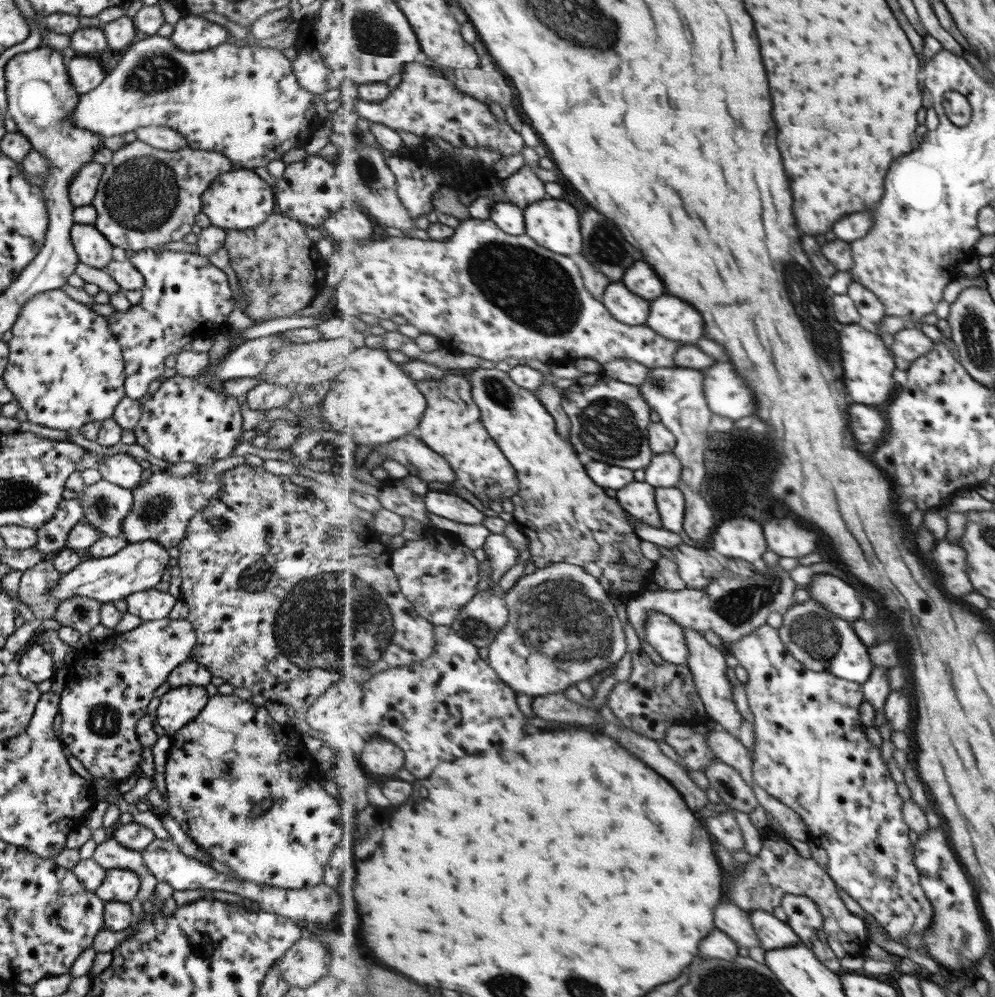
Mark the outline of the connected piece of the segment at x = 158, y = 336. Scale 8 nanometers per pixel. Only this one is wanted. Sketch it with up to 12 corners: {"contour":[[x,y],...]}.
{"contour":[[143,249],[140,301],[105,320],[124,396],[163,360],[222,332],[234,298],[206,256]]}

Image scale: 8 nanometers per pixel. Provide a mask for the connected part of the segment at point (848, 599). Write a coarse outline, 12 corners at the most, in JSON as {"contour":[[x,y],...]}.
{"contour":[[818,574],[812,599],[849,622],[863,618],[859,592],[845,580]]}

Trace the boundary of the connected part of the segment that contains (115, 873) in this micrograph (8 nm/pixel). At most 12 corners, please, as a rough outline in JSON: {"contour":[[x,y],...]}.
{"contour":[[106,869],[95,896],[129,903],[141,881],[132,870]]}

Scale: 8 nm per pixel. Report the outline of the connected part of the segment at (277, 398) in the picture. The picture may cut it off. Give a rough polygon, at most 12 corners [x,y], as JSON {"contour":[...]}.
{"contour":[[262,382],[246,392],[252,411],[285,406],[293,386]]}

